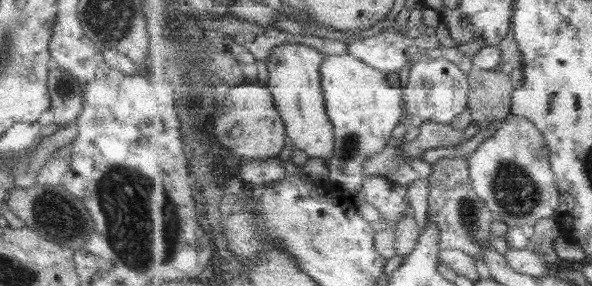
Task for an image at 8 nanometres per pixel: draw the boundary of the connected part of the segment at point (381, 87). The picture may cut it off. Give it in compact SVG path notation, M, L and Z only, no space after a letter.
M329 55L325 57L324 64L321 65L322 87L325 90L326 110L329 111L329 117L333 121L335 129L335 148L334 155L329 161L329 181L339 185L344 191L349 191L353 195L353 200L357 202L366 221L376 225L378 230L392 229L386 224L382 214L371 203L365 200L362 195L362 184L367 177L365 175L363 163L373 154L380 153L387 145L388 139L392 139L392 131L399 123L403 123L402 113L405 110L403 100L403 90L400 87L391 87L388 85L386 73L368 65L365 61L354 57L353 55Z

